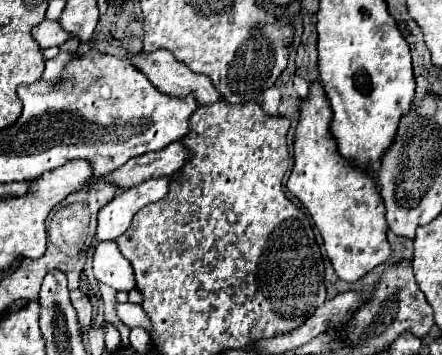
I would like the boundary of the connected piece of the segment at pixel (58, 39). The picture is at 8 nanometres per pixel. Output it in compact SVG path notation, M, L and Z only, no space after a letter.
M43 20L33 28L33 38L39 42L41 48L49 48L49 46L61 46L65 40L71 38L71 34L61 28L59 20Z

